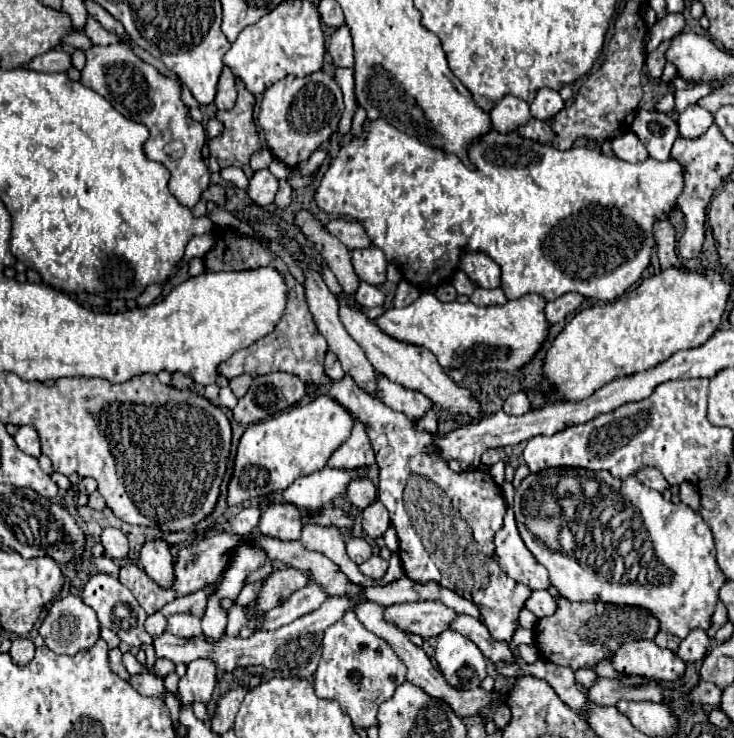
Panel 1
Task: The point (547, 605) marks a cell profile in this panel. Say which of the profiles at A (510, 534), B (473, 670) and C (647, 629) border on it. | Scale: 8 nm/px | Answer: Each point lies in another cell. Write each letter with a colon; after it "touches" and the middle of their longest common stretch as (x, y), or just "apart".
A: touches (539, 589)
B: apart
C: touches (553, 613)

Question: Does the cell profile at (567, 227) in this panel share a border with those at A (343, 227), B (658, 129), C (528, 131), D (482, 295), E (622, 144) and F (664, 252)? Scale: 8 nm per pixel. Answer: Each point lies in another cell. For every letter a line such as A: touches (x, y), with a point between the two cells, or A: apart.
A: touches (365, 230)
B: touches (659, 160)
C: touches (531, 139)
D: touches (504, 293)
E: touches (628, 160)
F: touches (653, 231)

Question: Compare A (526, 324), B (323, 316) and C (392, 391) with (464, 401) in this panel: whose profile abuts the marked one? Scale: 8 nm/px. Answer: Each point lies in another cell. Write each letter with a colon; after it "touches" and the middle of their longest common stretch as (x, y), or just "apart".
A: touches (409, 344)
B: touches (355, 340)
C: touches (408, 388)

